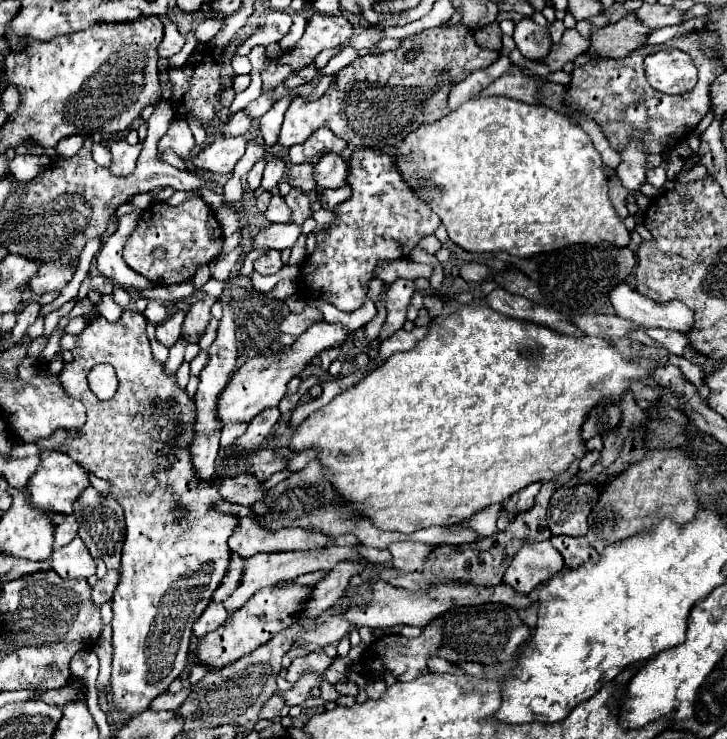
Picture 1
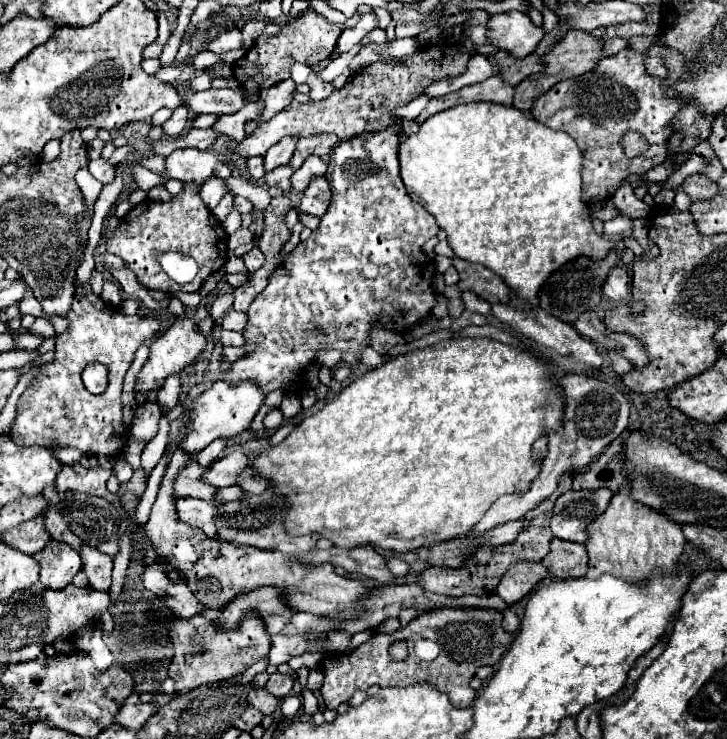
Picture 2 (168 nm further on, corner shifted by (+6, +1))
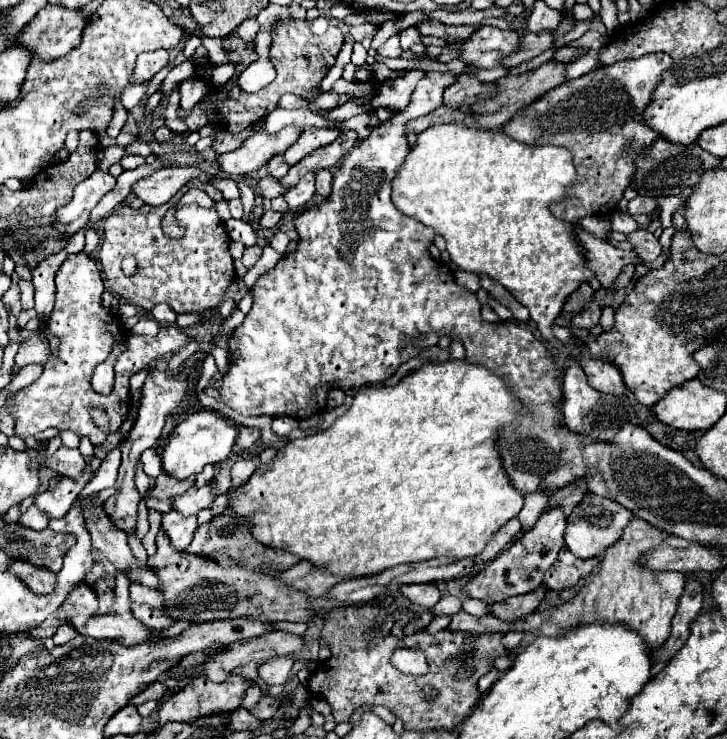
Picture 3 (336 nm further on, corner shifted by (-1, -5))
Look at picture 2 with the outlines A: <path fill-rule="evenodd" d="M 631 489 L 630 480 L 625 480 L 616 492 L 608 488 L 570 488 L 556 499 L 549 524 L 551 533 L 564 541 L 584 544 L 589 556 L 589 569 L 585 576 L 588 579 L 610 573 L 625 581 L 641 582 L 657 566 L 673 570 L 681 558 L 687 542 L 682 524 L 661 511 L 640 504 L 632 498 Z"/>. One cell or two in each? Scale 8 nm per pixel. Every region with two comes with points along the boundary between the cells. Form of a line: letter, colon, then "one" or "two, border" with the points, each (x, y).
A: two, border (614, 492), (606, 507), (587, 526), (586, 539), (583, 543)

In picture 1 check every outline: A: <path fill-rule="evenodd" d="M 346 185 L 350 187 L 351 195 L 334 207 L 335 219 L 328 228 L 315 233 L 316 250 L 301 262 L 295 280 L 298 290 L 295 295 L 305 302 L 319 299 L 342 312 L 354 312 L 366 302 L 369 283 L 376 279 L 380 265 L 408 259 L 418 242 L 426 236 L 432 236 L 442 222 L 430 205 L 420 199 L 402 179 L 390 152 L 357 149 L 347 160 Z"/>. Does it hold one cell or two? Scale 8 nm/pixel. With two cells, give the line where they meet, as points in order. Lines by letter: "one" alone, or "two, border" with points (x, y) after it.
A: one

